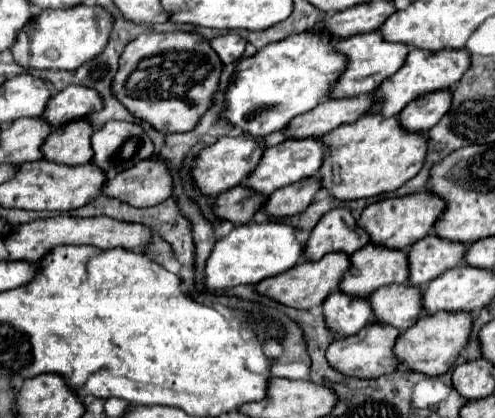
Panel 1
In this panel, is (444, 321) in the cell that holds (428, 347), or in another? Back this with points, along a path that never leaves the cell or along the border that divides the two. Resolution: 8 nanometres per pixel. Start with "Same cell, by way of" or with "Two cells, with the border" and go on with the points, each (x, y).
Same cell, by way of (439, 345)

